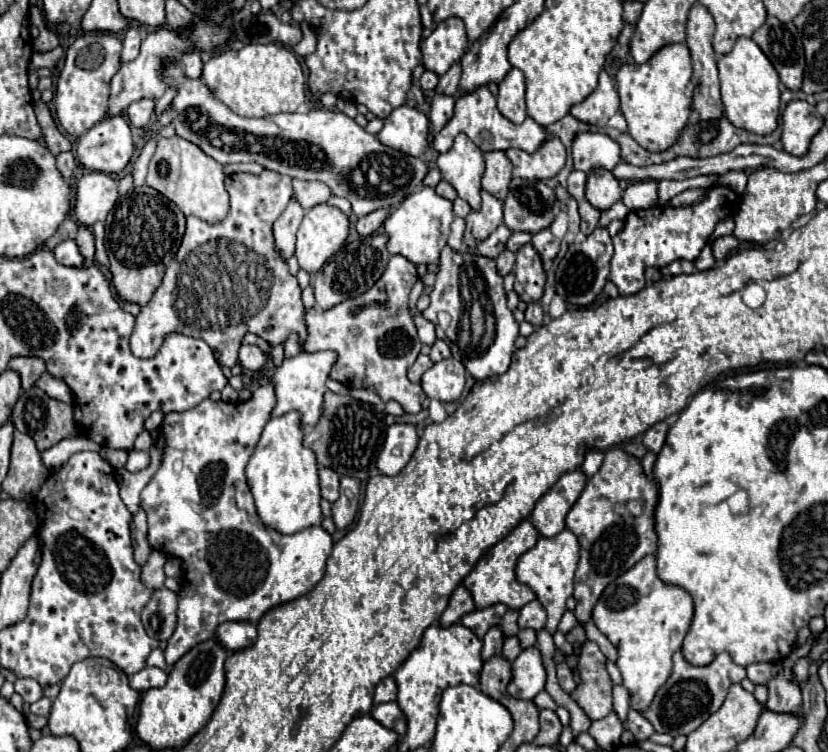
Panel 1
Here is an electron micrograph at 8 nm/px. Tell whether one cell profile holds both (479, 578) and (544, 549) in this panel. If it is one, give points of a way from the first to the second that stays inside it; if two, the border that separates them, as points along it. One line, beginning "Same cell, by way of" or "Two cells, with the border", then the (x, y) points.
Two cells, with the border (535, 598), (533, 590), (517, 580), (516, 565), (519, 558), (525, 552), (535, 547), (540, 537)

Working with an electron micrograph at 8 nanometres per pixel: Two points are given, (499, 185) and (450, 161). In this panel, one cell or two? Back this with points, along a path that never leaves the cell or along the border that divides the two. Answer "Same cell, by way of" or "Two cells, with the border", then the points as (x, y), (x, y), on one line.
Two cells, with the border (482, 190), (482, 177), (486, 170), (484, 153)

